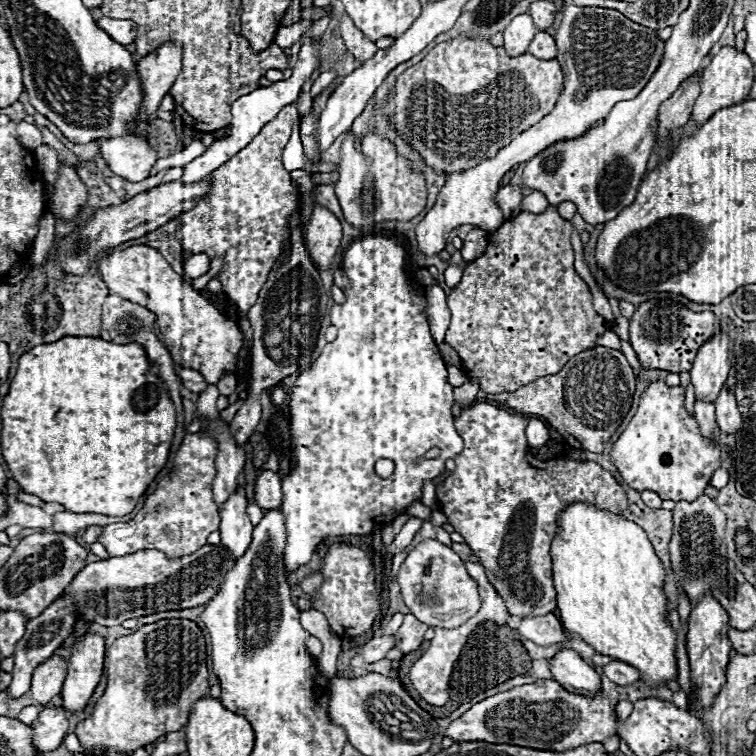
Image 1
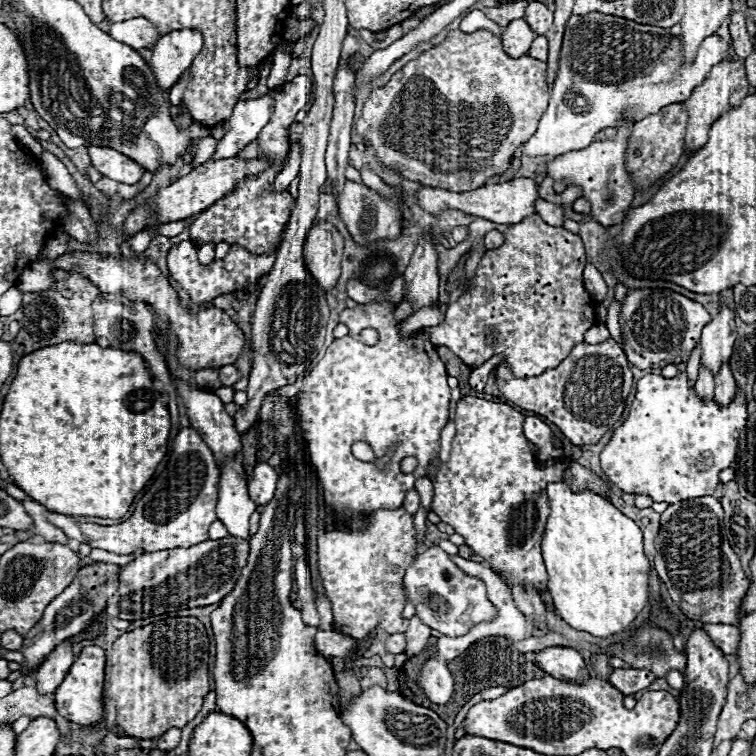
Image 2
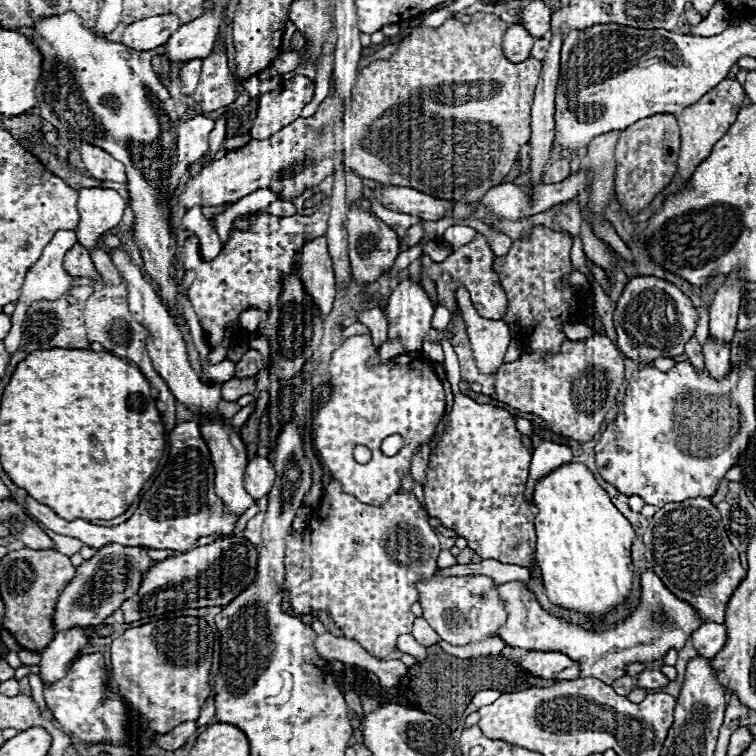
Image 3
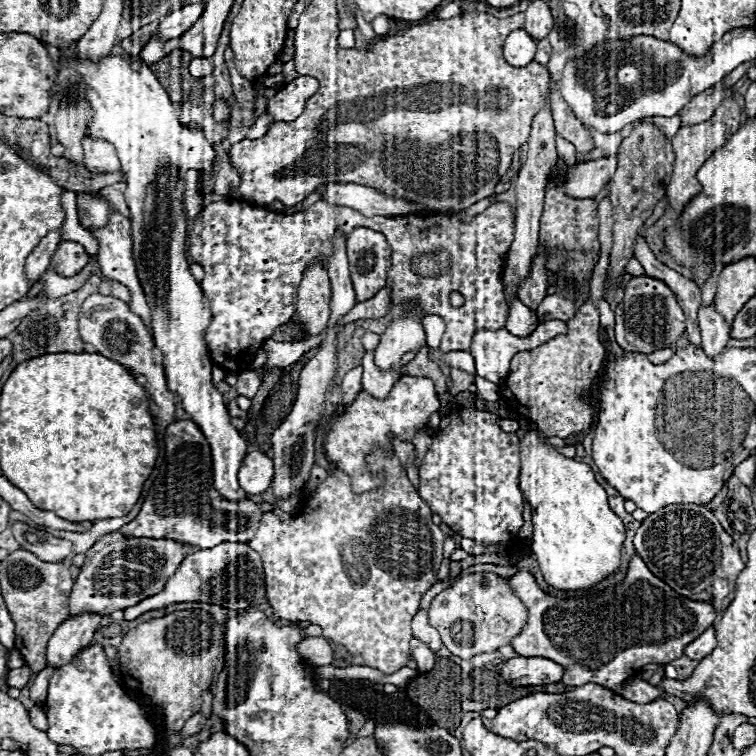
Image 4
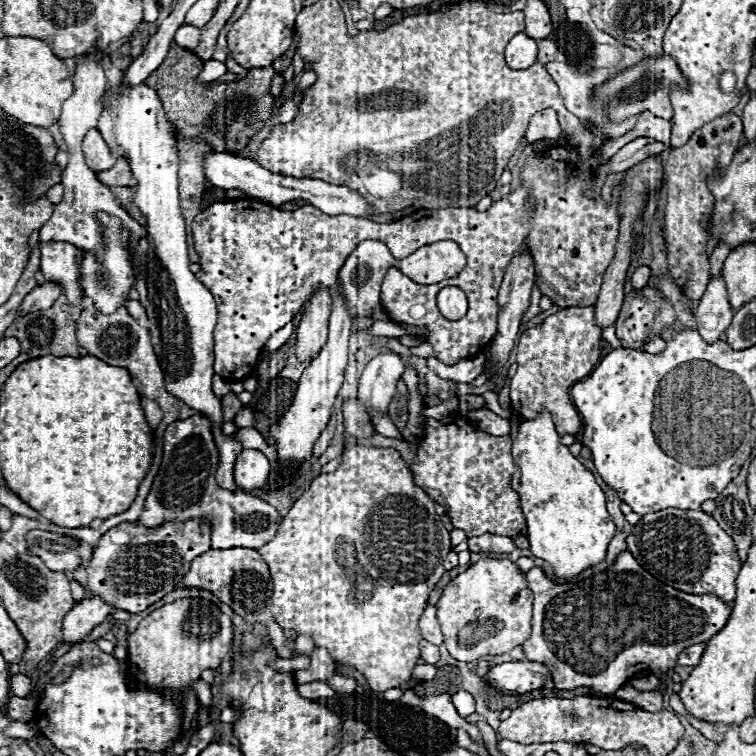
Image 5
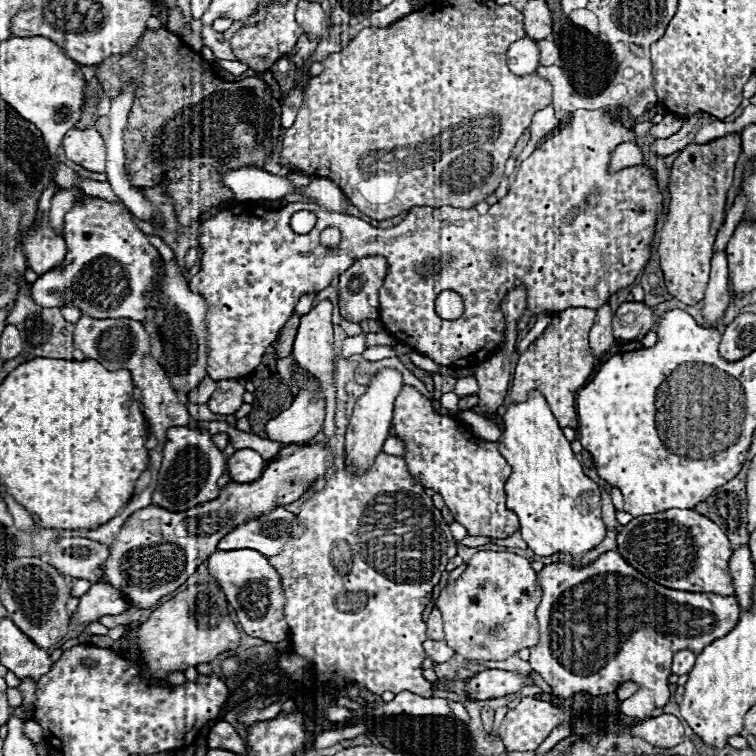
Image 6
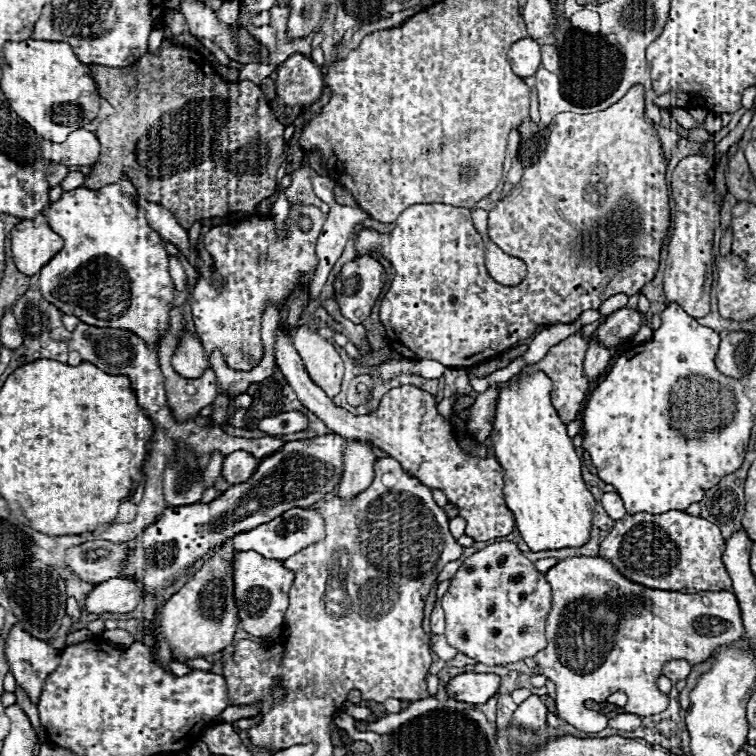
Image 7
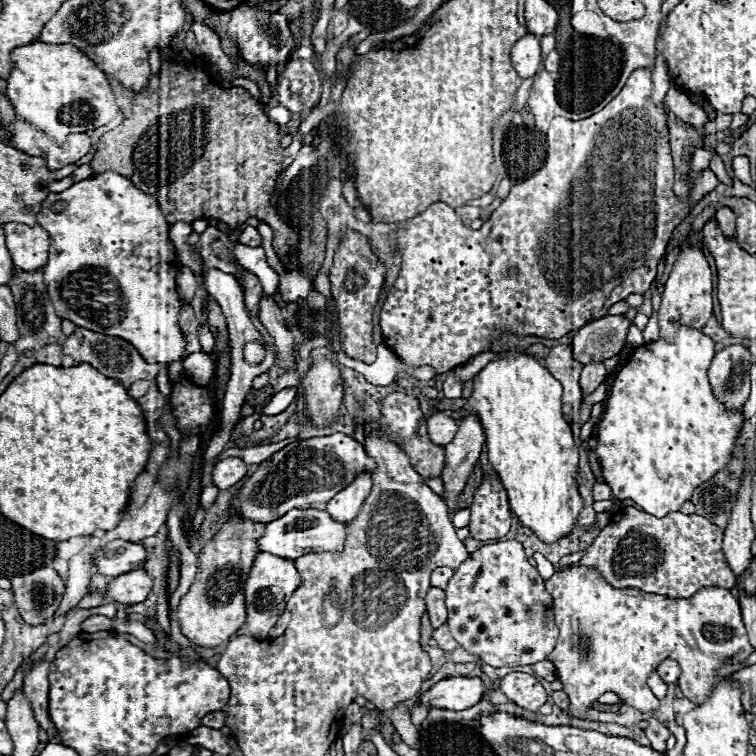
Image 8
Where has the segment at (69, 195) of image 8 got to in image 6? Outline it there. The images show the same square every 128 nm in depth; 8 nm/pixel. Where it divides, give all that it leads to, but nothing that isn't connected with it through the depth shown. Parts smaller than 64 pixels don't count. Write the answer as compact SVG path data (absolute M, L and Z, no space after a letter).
M86 198L84 204L76 204L64 218L64 240L68 244L68 254L64 262L50 272L42 274L32 284L32 300L40 306L78 306L82 314L92 318L132 318L142 322L146 318L148 308L148 290L156 276L162 270L156 270L154 264L160 260L158 250L148 242L148 236L134 224L132 216L114 202L106 202L102 198Z

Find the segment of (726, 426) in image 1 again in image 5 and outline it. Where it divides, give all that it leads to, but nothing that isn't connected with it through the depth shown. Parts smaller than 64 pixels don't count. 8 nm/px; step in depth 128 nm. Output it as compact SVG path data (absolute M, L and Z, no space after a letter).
M722 276L710 280L704 296L700 298L698 310L696 310L696 324L698 332L706 342L716 342L722 338L726 328L732 322L732 308L726 294L726 284Z

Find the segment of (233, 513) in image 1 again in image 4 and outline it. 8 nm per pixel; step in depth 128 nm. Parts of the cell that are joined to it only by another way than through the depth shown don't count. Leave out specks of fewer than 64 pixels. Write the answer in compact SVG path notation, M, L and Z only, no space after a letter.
M72 46L58 52L56 78L50 90L52 102L60 106L60 98L72 92L74 84L82 86L86 90L84 100L94 112L86 136L106 140L116 148L128 184L124 196L130 208L138 280L152 306L152 334L164 354L168 388L182 398L184 410L200 426L210 444L216 490L224 498L240 502L246 494L238 484L238 468L248 452L248 444L230 424L224 398L212 384L212 358L204 340L210 314L200 284L188 270L184 254L186 216L180 208L182 204L176 204L176 198L182 198L184 192L184 172L190 168L208 172L218 162L216 152L206 140L204 130L188 130L178 122L166 90L154 72L140 62L140 56L108 54L94 62L76 58Z

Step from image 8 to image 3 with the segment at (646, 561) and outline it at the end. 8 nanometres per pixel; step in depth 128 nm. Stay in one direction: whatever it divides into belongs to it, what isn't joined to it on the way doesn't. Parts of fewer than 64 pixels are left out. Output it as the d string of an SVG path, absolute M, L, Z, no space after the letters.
M688 498L688 502L670 502L668 506L660 508L650 518L642 542L646 546L644 556L648 558L654 572L660 576L660 580L676 598L688 602L696 610L696 614L706 622L722 624L726 620L726 606L738 584L744 580L746 570L740 564L736 548L730 544L726 536L718 508L708 498Z

